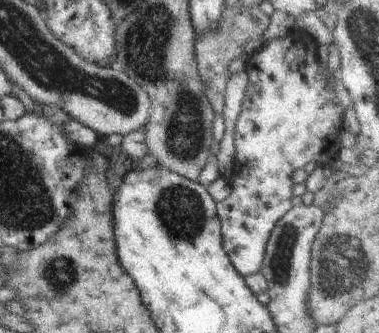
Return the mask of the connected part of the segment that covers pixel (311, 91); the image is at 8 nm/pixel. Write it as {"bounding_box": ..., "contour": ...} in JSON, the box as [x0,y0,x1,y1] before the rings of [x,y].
{"bounding_box":[216,28,346,278],"contour":[[[297,28],[285,38],[264,41],[257,52],[247,56],[245,72],[248,74],[248,88],[235,124],[237,132],[236,155],[231,167],[232,194],[223,202],[216,203],[225,253],[243,278],[261,272],[269,236],[275,224],[293,208],[293,174],[310,162],[318,167],[326,167],[338,159],[343,147],[341,130],[346,110],[333,90],[338,74],[317,60],[318,46],[305,30]]]}

